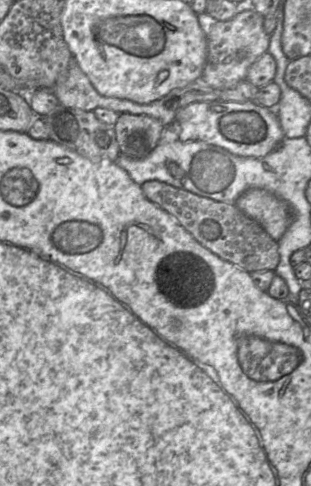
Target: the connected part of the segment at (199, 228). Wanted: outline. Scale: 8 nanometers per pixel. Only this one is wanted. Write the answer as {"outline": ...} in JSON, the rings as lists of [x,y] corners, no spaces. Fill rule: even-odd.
{"outline":[[[147,181],[140,187],[149,201],[176,219],[201,245],[220,258],[249,273],[277,268],[280,261],[278,242],[235,203],[218,202],[159,181]]]}

